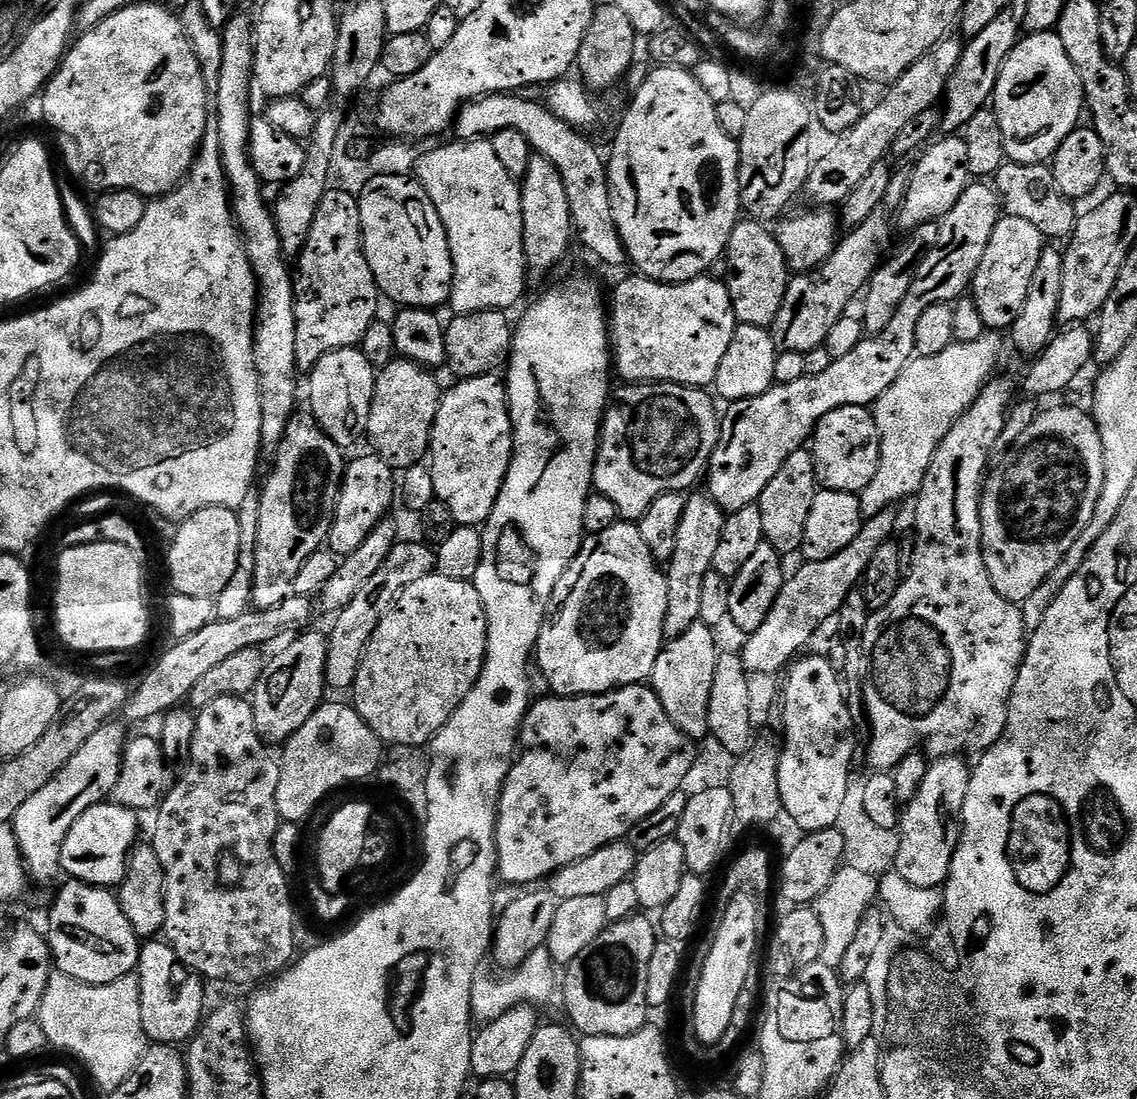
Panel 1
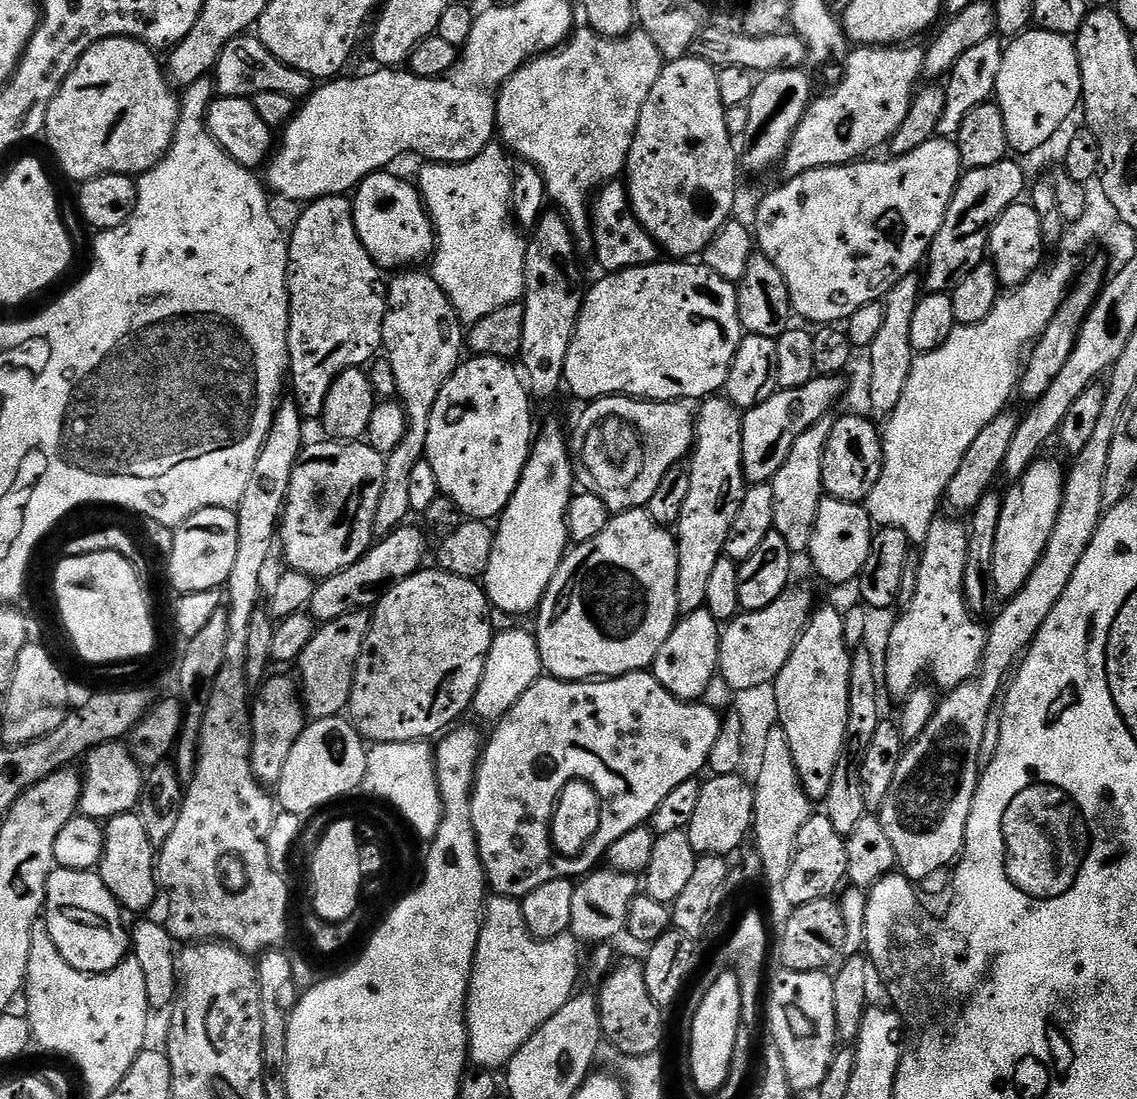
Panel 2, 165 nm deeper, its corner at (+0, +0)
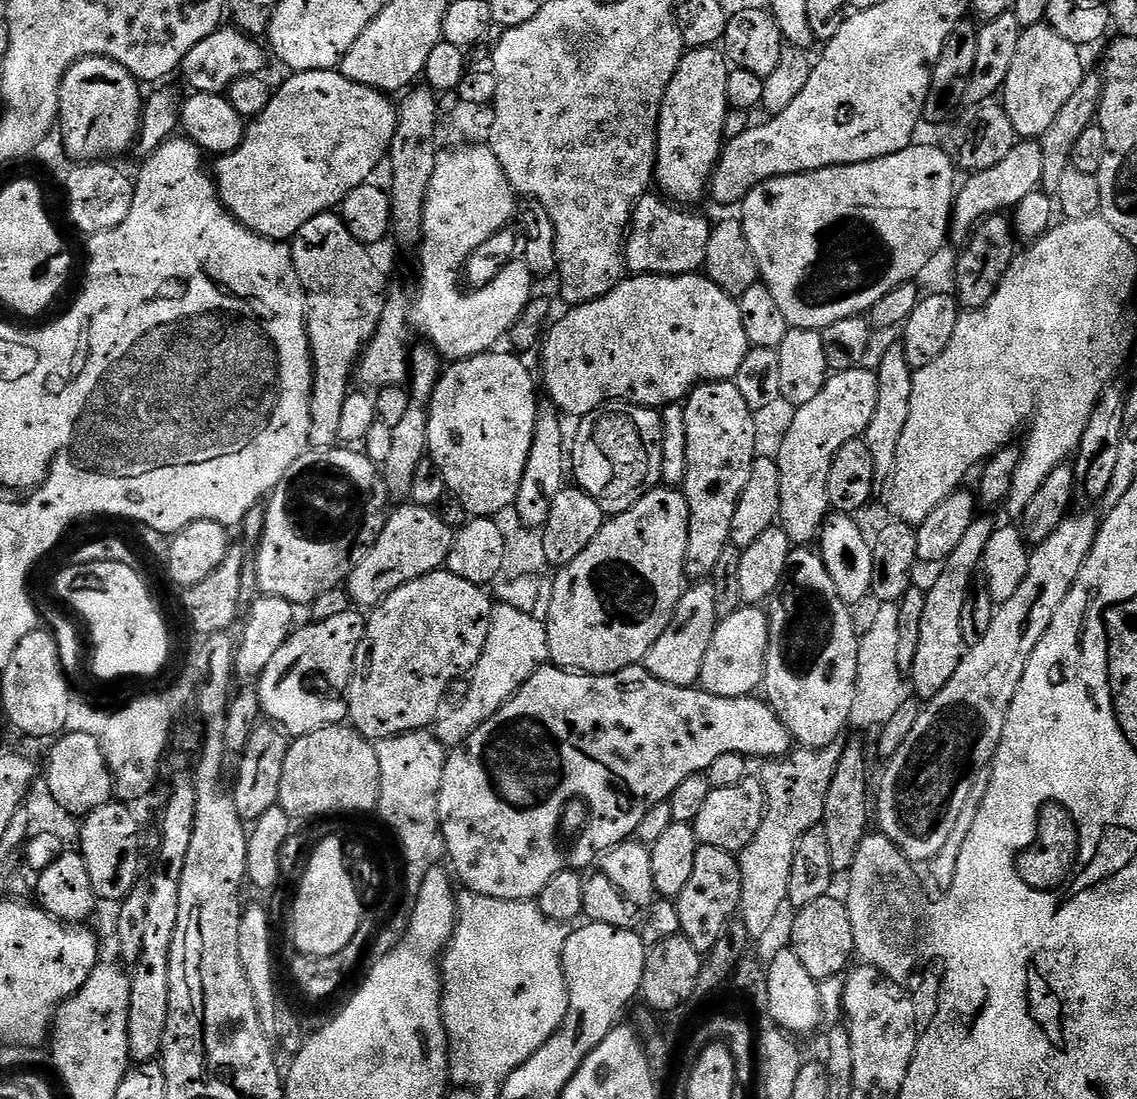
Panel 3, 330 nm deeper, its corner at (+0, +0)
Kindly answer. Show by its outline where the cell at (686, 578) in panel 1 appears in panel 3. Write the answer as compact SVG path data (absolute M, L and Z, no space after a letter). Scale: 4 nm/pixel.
M710 380L696 385L696 387L688 393L682 405L685 410L686 420L686 476L682 485L682 491L684 497L688 499L688 509L690 510L690 518L688 519L688 546L686 548L684 575L689 581L700 582L705 578L711 577L712 572L718 566L718 558L722 558L722 550L726 550L730 547L730 541L732 539L730 526L734 522L734 510L738 510L738 498L742 498L742 490L746 486L746 482L750 482L752 463L754 463L757 458L755 452L755 415L754 409L746 402L742 390L738 390L738 386L734 382L726 380Z

